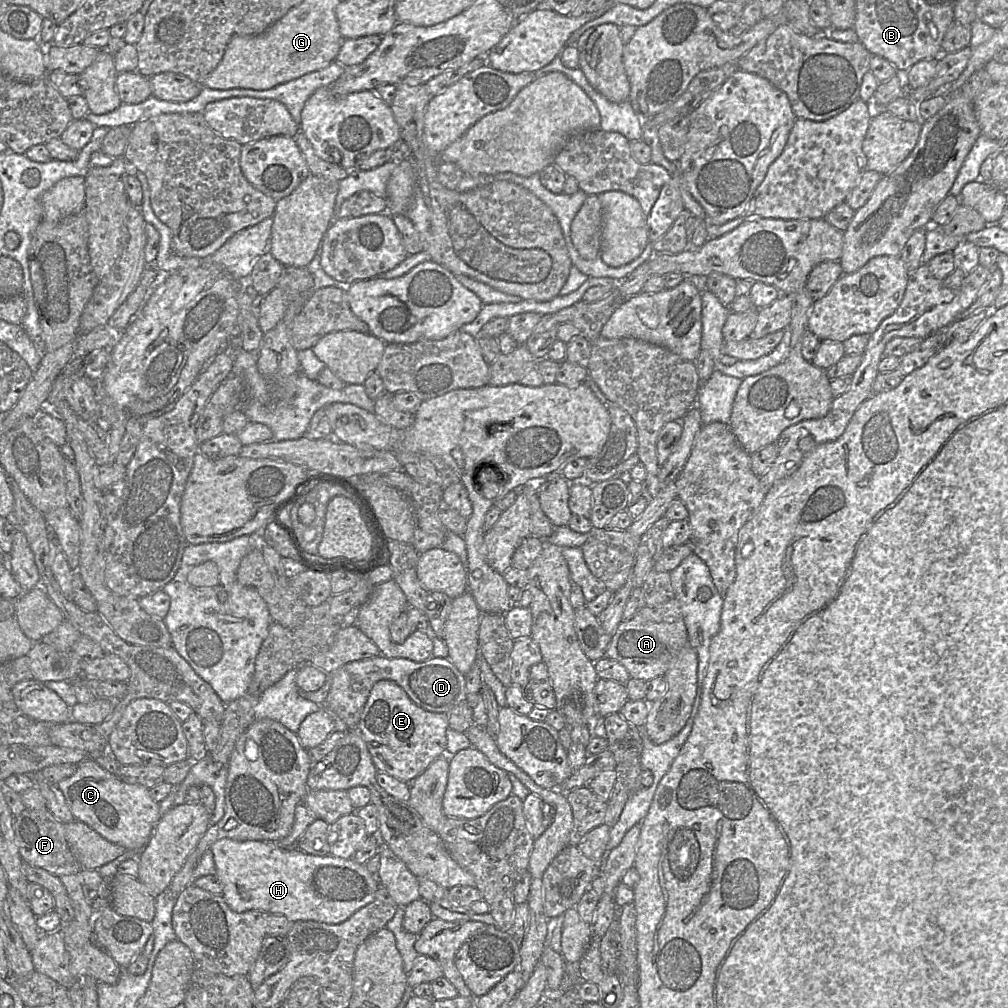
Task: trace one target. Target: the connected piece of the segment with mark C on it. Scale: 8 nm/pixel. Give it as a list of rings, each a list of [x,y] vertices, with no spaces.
[[[89,758],[77,765],[76,772],[60,781],[57,787],[63,793],[75,820],[87,824],[103,838],[124,847],[126,851],[141,851],[148,843],[162,817],[159,803],[152,799],[148,788],[139,784],[125,783],[116,775],[102,768],[93,758]]]

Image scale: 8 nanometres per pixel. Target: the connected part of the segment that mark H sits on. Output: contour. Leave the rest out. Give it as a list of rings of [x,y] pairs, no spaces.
[[[221,839],[211,845],[216,876],[223,884],[222,897],[235,912],[250,910],[264,911],[269,914],[280,914],[289,921],[314,920],[327,924],[340,924],[352,916],[360,908],[373,901],[379,885],[365,867],[352,858],[344,859],[333,855],[316,856],[296,848],[284,848],[277,842],[238,841]]]

